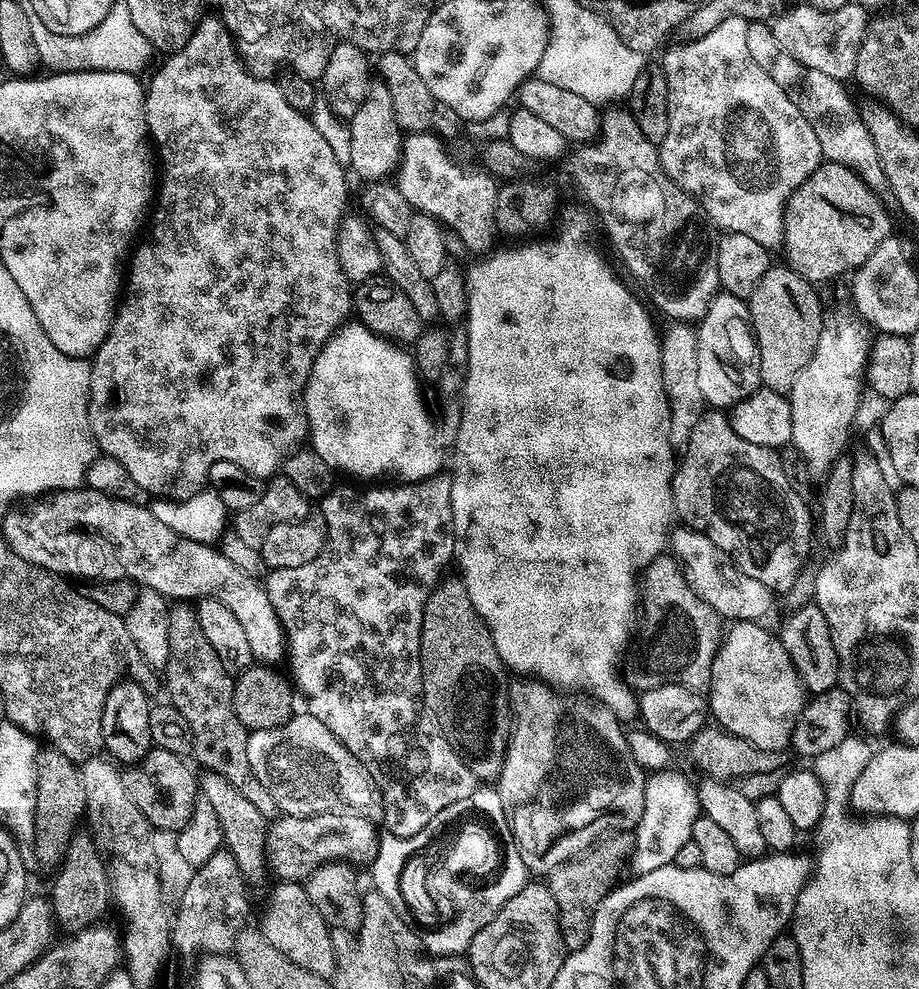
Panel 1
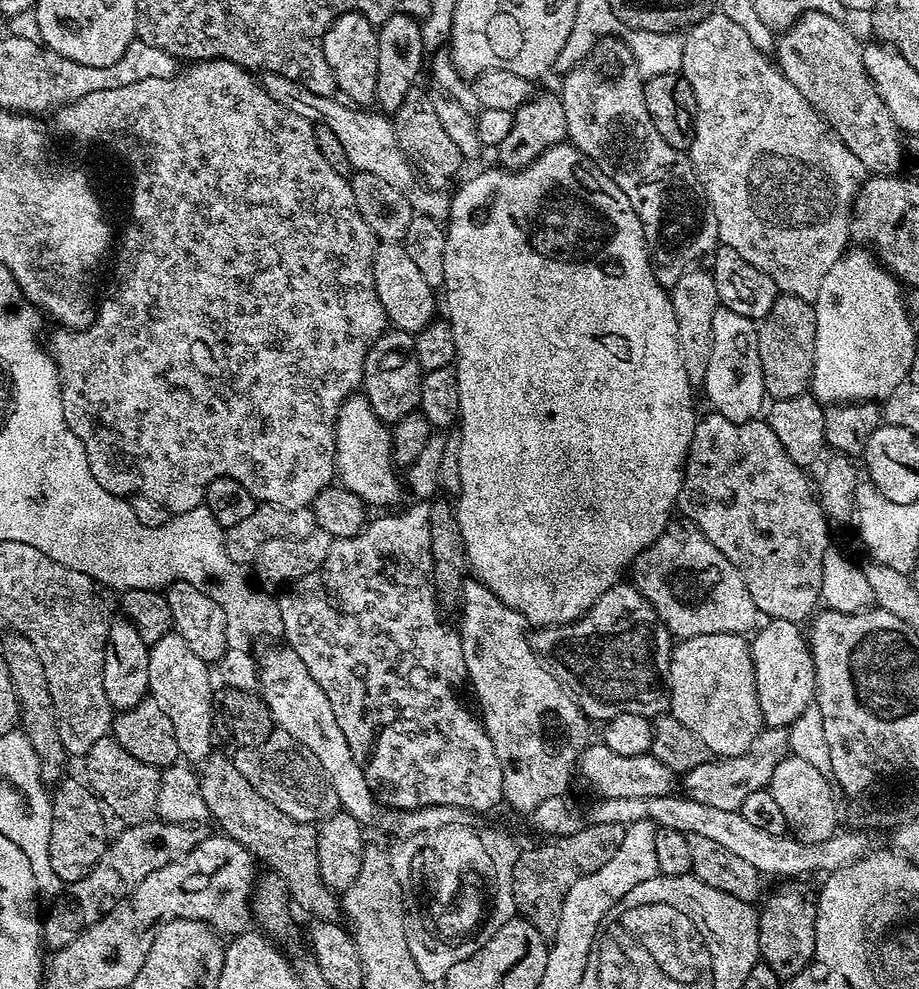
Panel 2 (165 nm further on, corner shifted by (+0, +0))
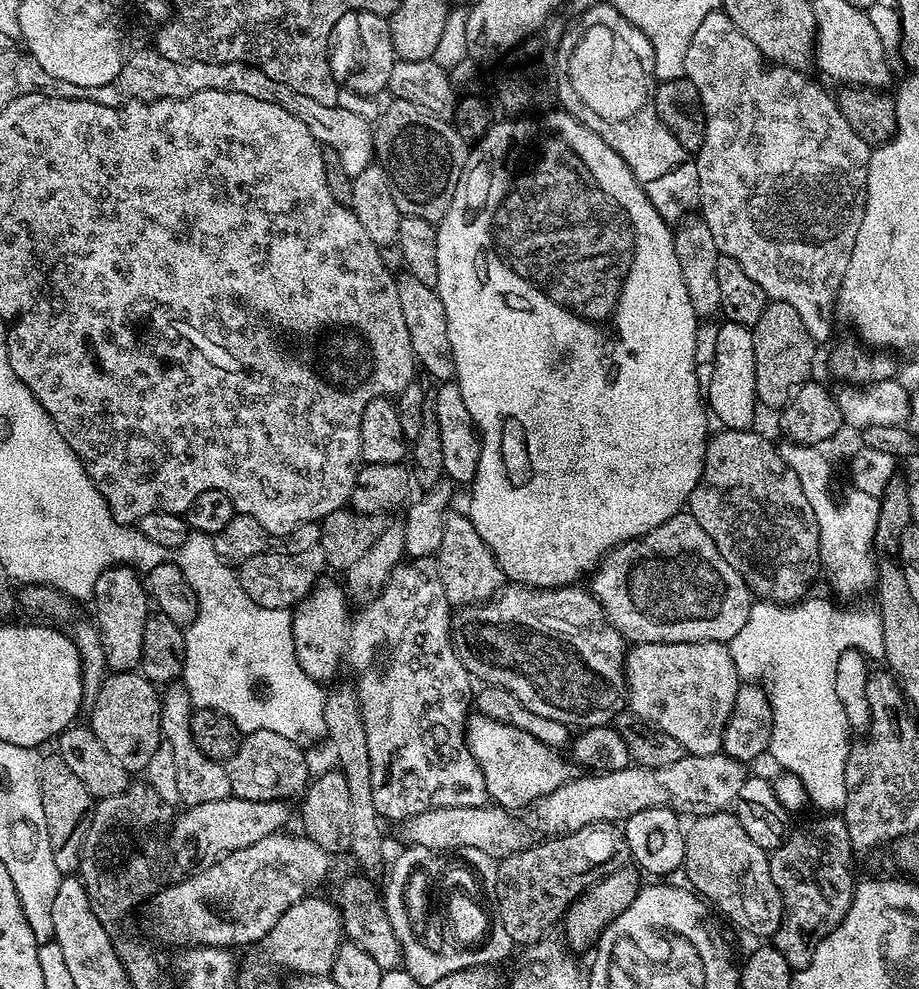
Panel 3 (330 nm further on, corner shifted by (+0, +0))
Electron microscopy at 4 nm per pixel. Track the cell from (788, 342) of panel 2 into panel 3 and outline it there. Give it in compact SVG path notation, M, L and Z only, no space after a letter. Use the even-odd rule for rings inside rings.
M771 301L762 318L751 325L754 338L754 358L756 359L756 398L761 405L775 410L783 410L793 392L802 384L809 383L812 363L816 360L818 345L810 338L806 322L798 315L798 310L786 302Z

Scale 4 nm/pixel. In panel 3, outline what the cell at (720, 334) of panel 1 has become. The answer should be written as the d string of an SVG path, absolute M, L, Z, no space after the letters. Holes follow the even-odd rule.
M721 323L716 329L716 352L710 365L712 377L706 380L706 404L725 429L751 429L756 420L756 359L751 327Z

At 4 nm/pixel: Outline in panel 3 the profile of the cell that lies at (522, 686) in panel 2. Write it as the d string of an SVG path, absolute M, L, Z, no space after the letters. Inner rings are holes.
M464 514L445 515L442 546L436 551L434 567L442 578L442 590L446 590L446 598L453 606L467 606L490 600L506 584L506 577L494 554L486 542L482 542L482 534L474 530L471 520Z

